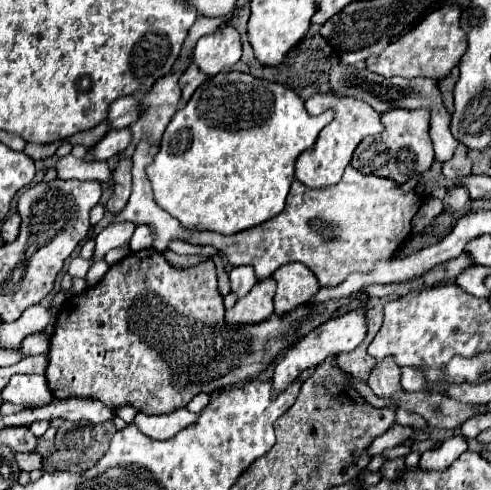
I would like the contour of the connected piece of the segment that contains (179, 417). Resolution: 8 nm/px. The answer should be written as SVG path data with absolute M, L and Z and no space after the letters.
M177 408L169 414L159 414L159 416L137 414L133 424L153 440L169 440L177 434L177 430L185 428L189 422L195 422L195 418L197 414L189 412L187 408Z

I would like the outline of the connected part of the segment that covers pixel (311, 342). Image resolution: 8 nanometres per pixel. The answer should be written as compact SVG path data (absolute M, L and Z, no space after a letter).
M353 310L351 314L343 314L337 318L331 318L329 322L323 322L321 326L317 326L315 330L311 330L305 338L301 338L301 342L297 342L295 346L291 346L285 354L281 354L281 358L275 362L275 372L271 376L271 388L273 388L273 396L277 396L281 390L285 390L285 386L289 382L293 382L303 370L311 368L311 366L319 366L323 364L329 356L341 354L341 352L351 352L355 350L363 338L367 334L365 328L365 312L361 310Z

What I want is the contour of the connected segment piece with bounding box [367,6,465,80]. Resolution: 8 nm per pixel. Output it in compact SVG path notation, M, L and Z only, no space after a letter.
M445 6L429 14L409 34L401 36L397 42L391 42L383 54L367 58L367 68L385 78L429 76L429 78L439 80L451 72L451 68L459 62L463 52L465 52L465 32L459 26L459 8Z

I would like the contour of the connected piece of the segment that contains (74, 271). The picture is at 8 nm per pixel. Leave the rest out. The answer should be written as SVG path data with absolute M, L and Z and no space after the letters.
M81 257L71 258L69 262L69 269L67 270L68 274L71 276L79 276L79 278L85 278L89 266L93 263L93 258L91 260L83 260Z

